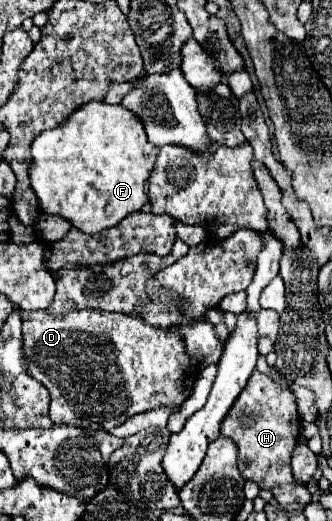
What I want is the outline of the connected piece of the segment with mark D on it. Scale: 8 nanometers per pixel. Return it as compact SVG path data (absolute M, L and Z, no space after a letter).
M23 310L21 316L27 372L49 390L49 416L55 424L109 432L113 426L123 424L143 410L155 410L157 406L181 406L193 392L196 378L187 376L191 370L189 356L183 340L173 330L153 328L135 314L103 310L73 310L65 316L49 316L45 310Z

